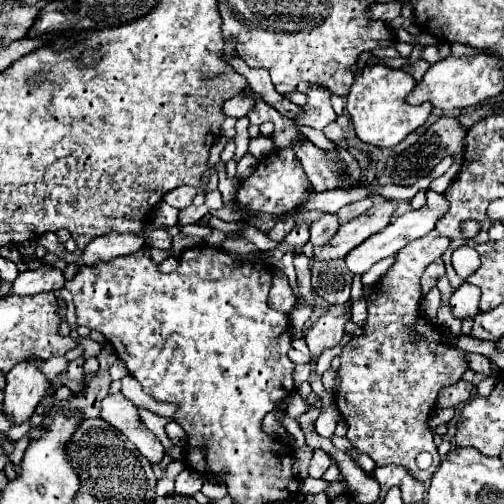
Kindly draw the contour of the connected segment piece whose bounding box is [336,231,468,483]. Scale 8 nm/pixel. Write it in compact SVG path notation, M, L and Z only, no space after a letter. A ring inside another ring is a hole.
M430 231L422 239L408 243L398 253L396 263L388 269L386 277L382 279L384 291L380 291L380 295L376 295L376 299L368 299L368 321L364 327L364 335L354 337L352 341L346 343L346 347L342 347L340 369L338 369L340 389L336 391L336 405L348 425L346 439L354 447L358 447L366 455L370 455L374 459L374 463L378 463L380 467L390 465L390 463L400 465L400 467L408 469L408 473L414 479L418 479L422 483L426 483L434 475L436 467L440 465L440 455L432 441L432 431L426 425L432 405L436 403L438 391L442 387L448 387L454 381L458 381L462 377L462 373L468 369L466 361L464 361L464 351L458 351L452 345L442 343L440 329L428 325L420 317L420 309L418 309L420 275L430 265L430 261L434 261L436 257L442 257L442 253L448 249L448 245L450 245L448 237L442 237L436 231ZM422 451L428 451L432 455L432 467L428 467L424 471L416 465L416 457Z

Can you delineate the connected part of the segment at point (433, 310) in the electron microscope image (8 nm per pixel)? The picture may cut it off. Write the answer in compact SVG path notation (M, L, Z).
M436 287L430 289L430 293L426 295L424 303L422 303L422 313L432 325L436 324L438 309L440 308L440 291Z

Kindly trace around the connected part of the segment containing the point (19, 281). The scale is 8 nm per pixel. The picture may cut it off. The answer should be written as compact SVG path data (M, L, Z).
M36 269L24 271L16 277L8 295L36 295L44 291L60 291L64 287L64 275L60 269Z

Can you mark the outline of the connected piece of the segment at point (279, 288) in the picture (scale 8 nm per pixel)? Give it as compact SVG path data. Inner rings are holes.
M276 271L274 275L274 283L272 283L272 289L270 289L270 297L268 297L268 305L276 311L284 311L286 315L294 309L296 305L296 295L292 293L290 285L288 285L288 279L284 273Z

